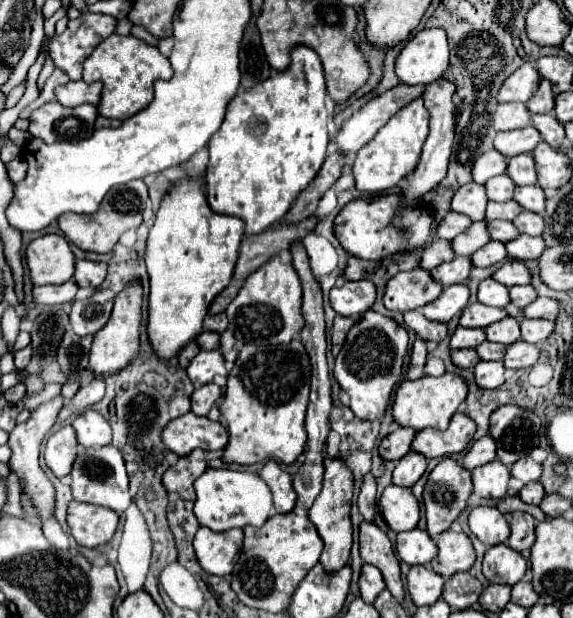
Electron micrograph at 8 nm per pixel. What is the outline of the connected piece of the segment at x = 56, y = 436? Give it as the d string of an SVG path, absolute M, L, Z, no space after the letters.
M63 425L55 431L45 445L45 463L53 471L55 477L63 477L71 473L73 459L77 455L77 439L75 429L71 425Z

